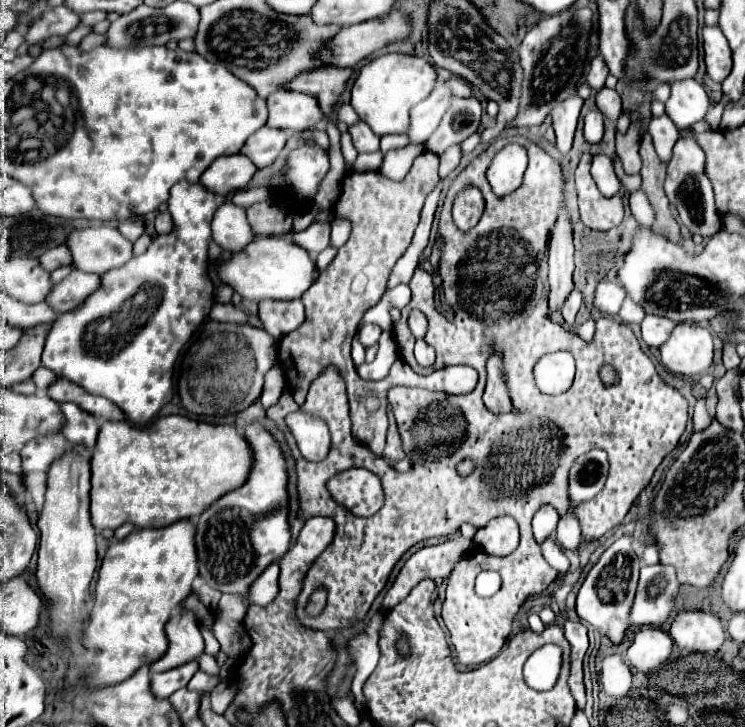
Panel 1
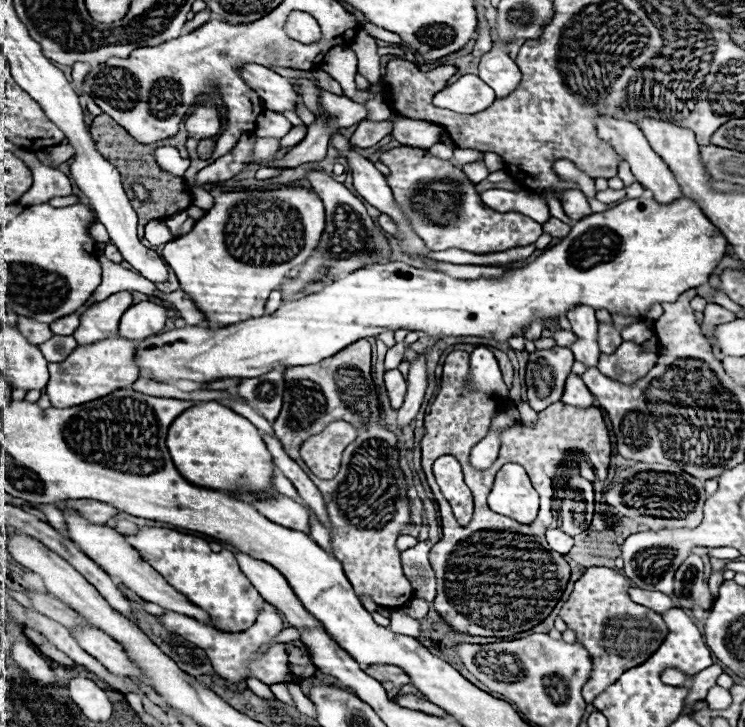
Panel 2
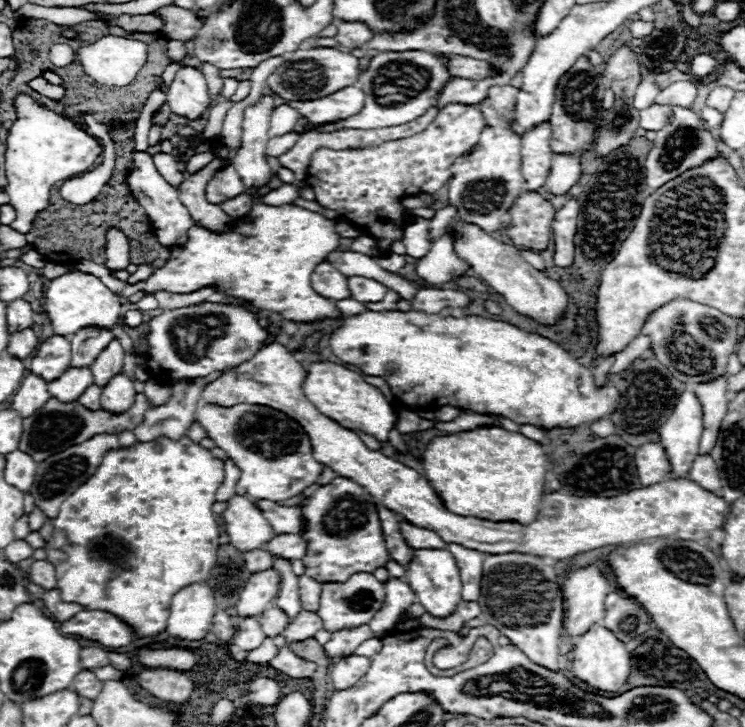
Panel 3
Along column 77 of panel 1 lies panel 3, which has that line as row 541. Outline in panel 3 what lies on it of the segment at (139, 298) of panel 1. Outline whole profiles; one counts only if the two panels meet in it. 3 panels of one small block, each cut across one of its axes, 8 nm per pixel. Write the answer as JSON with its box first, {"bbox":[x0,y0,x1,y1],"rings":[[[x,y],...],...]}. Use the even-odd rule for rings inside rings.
{"bbox":[302,478,390,582],"rings":[[[334,478],[330,484],[320,486],[302,508],[308,528],[302,536],[308,542],[304,560],[306,574],[318,582],[346,582],[354,572],[374,572],[390,558],[376,512],[374,498],[366,488],[348,478]]]}

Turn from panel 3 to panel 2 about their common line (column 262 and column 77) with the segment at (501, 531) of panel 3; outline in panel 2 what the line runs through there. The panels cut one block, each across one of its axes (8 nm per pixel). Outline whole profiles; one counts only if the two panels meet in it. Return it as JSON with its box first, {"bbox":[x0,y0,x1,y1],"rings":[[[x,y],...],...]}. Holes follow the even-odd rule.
{"bbox":[46,338,138,408],"rings":[[[106,338],[106,340],[98,340],[94,344],[88,346],[78,346],[74,348],[74,352],[64,360],[64,362],[50,362],[48,370],[50,370],[50,382],[46,384],[46,394],[50,396],[52,406],[56,408],[68,408],[68,406],[78,406],[90,400],[98,400],[118,388],[128,388],[138,380],[138,368],[134,366],[134,356],[136,352],[136,342],[134,340],[126,340],[126,338]]]}

